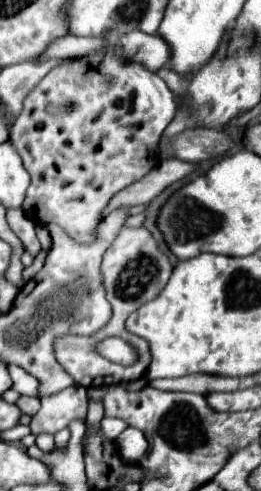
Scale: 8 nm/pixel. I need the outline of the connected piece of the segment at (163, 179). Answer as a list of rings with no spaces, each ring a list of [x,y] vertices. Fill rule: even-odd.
[[[178,159],[160,161],[160,165],[156,165],[156,169],[152,169],[148,175],[144,175],[140,181],[128,185],[128,189],[122,189],[122,193],[116,193],[116,197],[112,197],[110,205],[106,205],[106,209],[102,213],[102,219],[108,213],[112,213],[112,211],[116,211],[120,207],[146,205],[158,193],[162,193],[168,185],[172,185],[174,181],[186,177],[194,169],[196,169],[196,165],[184,163],[184,161],[178,161]]]

